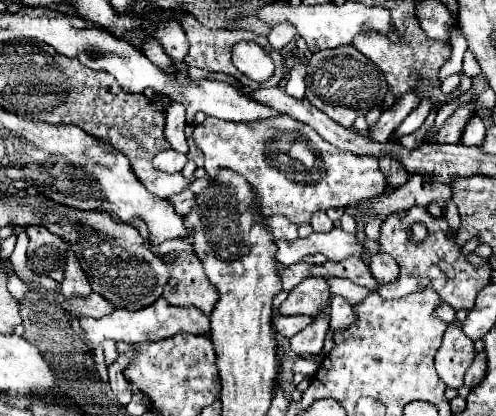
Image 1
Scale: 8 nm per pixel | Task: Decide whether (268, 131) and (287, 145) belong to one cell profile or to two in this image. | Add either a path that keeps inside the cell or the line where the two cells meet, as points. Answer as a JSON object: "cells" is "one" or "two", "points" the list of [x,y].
{"cells":"one","points":[[281,136]]}

